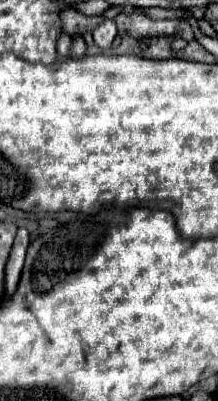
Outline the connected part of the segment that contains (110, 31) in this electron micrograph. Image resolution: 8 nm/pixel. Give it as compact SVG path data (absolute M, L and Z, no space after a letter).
M105 20L95 32L93 32L93 38L95 38L95 44L99 48L111 48L111 40L113 36L117 34L117 26L113 20Z

